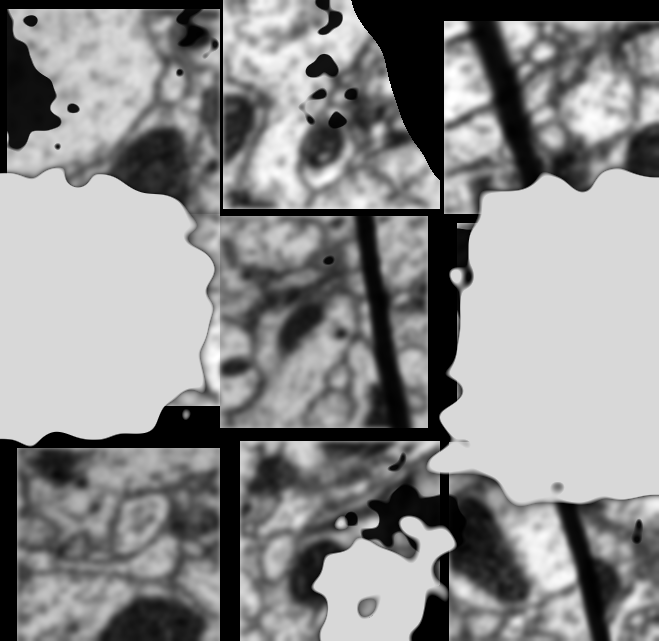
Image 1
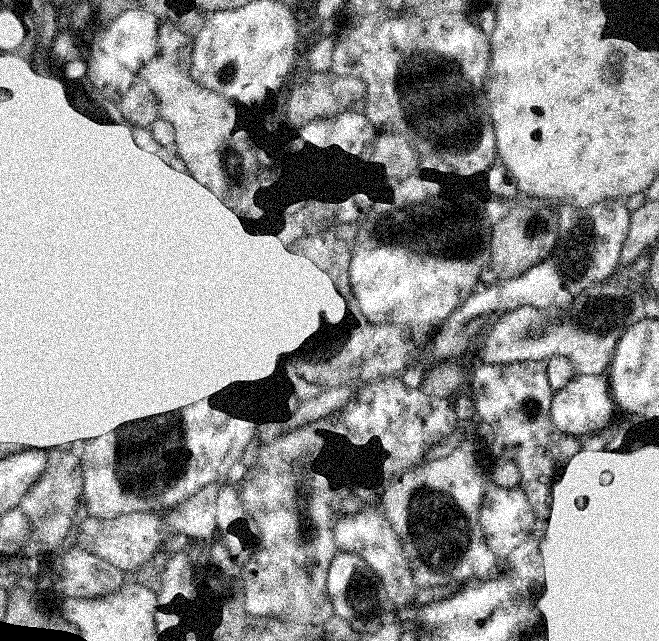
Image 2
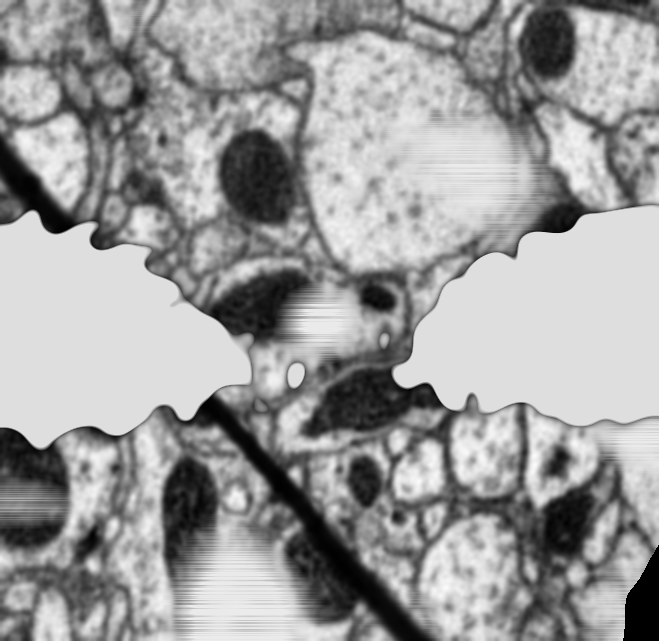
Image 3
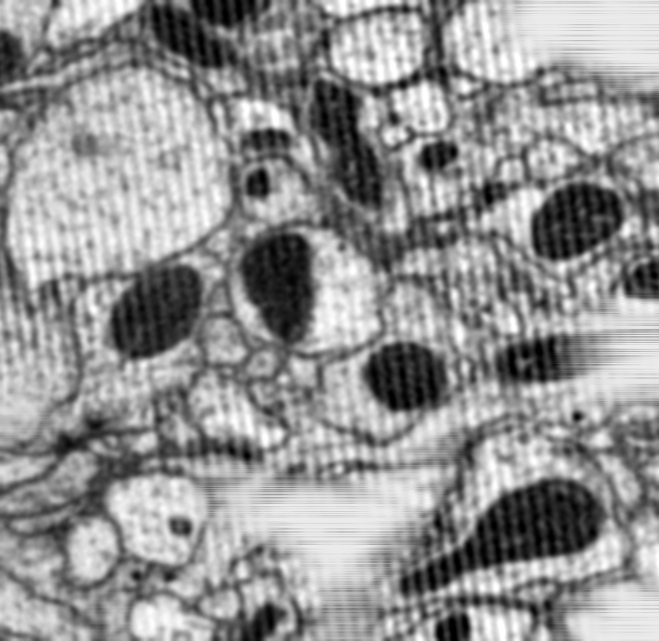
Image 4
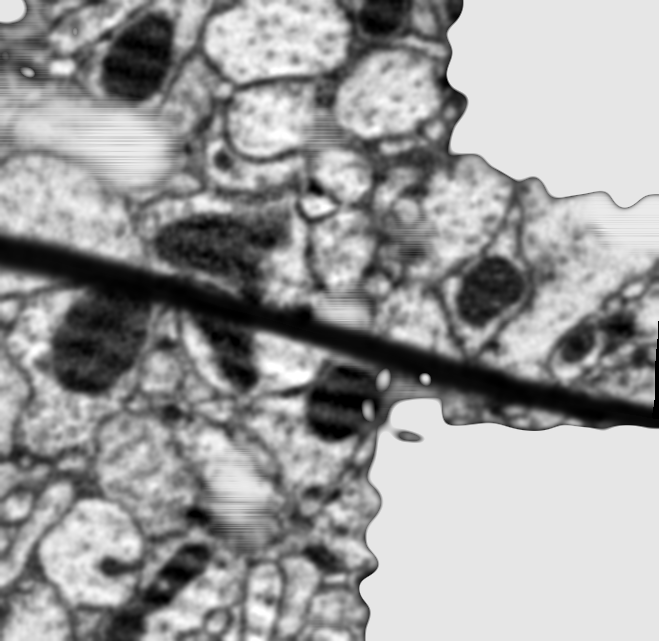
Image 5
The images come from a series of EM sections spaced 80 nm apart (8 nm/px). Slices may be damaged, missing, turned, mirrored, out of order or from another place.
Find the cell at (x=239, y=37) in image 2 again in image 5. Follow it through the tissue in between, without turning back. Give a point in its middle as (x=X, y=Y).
(x=93, y=556)

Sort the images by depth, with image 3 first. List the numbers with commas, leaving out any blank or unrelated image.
3, 4, 2, 1, 5

